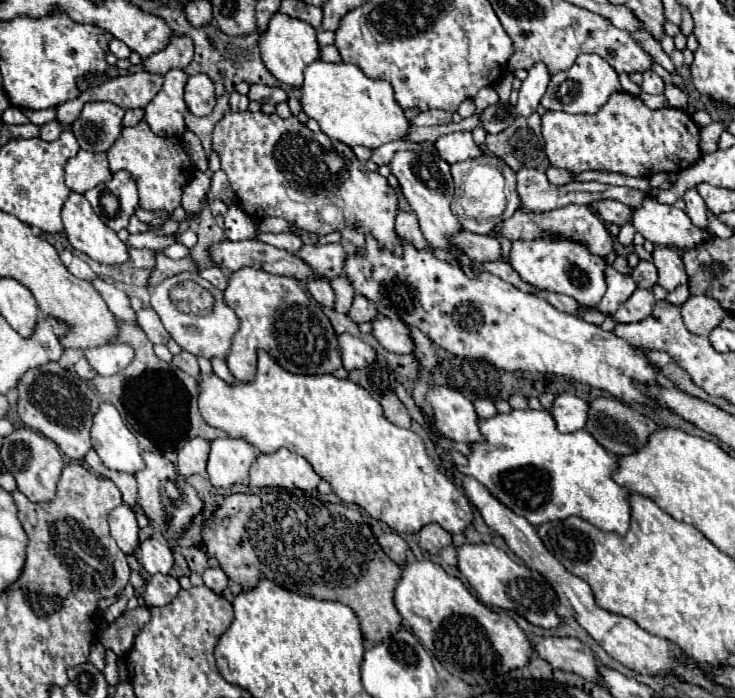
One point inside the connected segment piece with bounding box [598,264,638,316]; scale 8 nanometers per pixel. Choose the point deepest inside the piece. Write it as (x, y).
(620, 287)

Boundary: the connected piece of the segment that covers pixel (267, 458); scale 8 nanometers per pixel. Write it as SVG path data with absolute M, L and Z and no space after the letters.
M280 448L274 454L260 454L250 468L252 488L297 488L312 492L320 480L310 462L288 448Z

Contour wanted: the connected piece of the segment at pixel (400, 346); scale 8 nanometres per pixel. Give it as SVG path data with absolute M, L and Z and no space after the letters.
M380 318L374 322L372 334L382 344L382 348L386 348L388 352L394 352L394 354L414 354L416 352L416 344L404 322Z

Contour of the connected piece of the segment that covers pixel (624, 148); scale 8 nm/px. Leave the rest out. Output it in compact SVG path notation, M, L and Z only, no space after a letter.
M628 92L612 94L610 100L596 114L568 114L568 112L548 110L542 116L542 136L544 136L544 150L550 164L558 168L566 168L574 174L580 174L586 170L618 172L624 176L644 176L644 170L648 174L678 172L682 168L688 168L702 156L698 146L700 130L692 122L690 114L676 108L652 110L638 96L632 96Z

